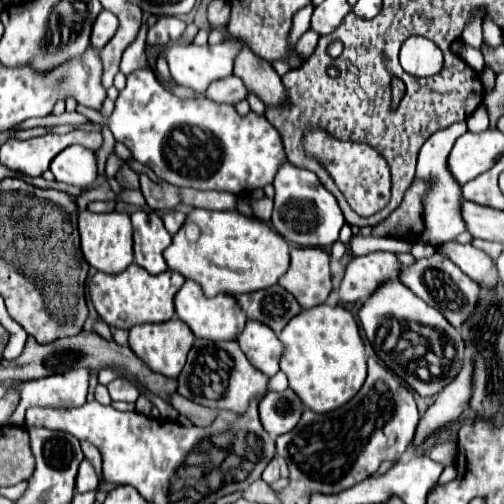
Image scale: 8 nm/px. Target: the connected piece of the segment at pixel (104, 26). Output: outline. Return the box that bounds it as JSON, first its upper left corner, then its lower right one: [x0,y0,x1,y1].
[91,11,117,51]

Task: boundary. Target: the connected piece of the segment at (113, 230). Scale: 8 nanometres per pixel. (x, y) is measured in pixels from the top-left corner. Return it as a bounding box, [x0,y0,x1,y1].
[79,213,133,273]

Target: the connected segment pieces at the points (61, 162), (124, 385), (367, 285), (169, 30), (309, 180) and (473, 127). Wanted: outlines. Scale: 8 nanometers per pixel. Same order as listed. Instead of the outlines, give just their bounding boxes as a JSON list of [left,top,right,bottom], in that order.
[[51,145,99,189],[107,379,139,403],[339,251,399,301],[147,17,185,45],[271,163,345,249],[467,109,489,133]]

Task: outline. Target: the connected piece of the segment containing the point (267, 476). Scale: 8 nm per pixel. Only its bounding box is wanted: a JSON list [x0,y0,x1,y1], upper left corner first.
[263,455,279,483]

